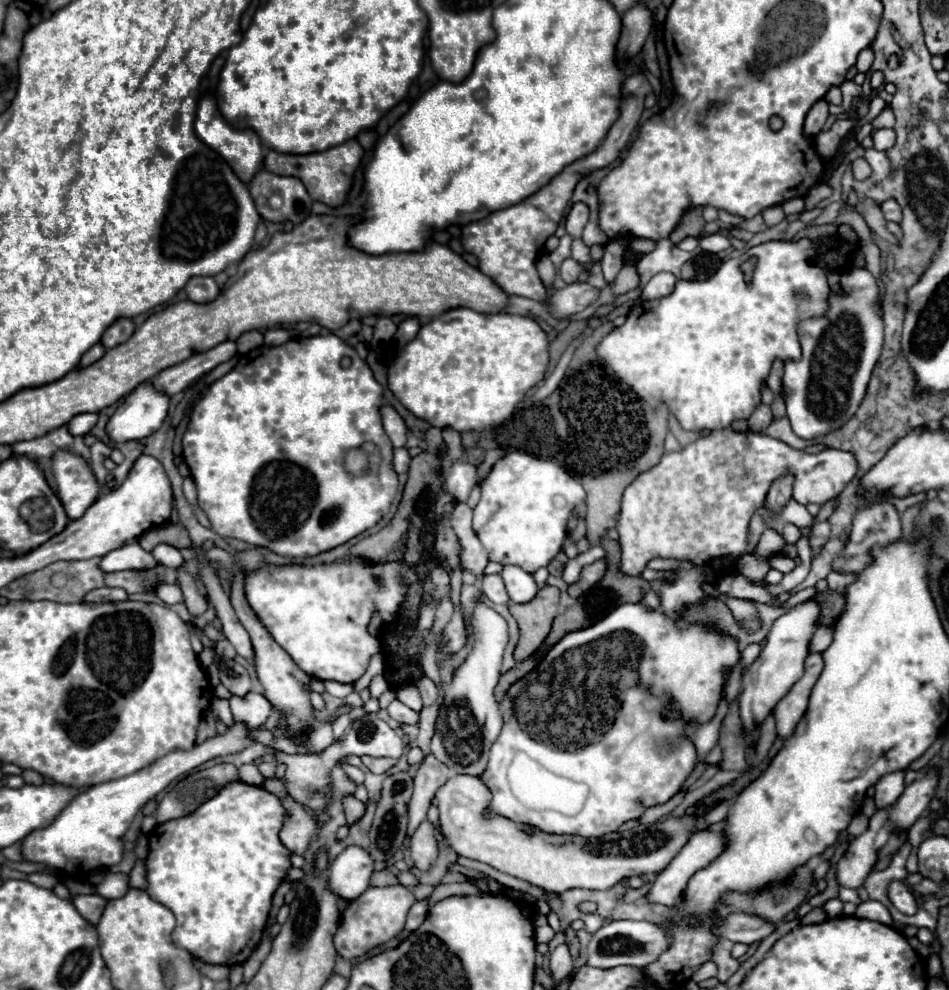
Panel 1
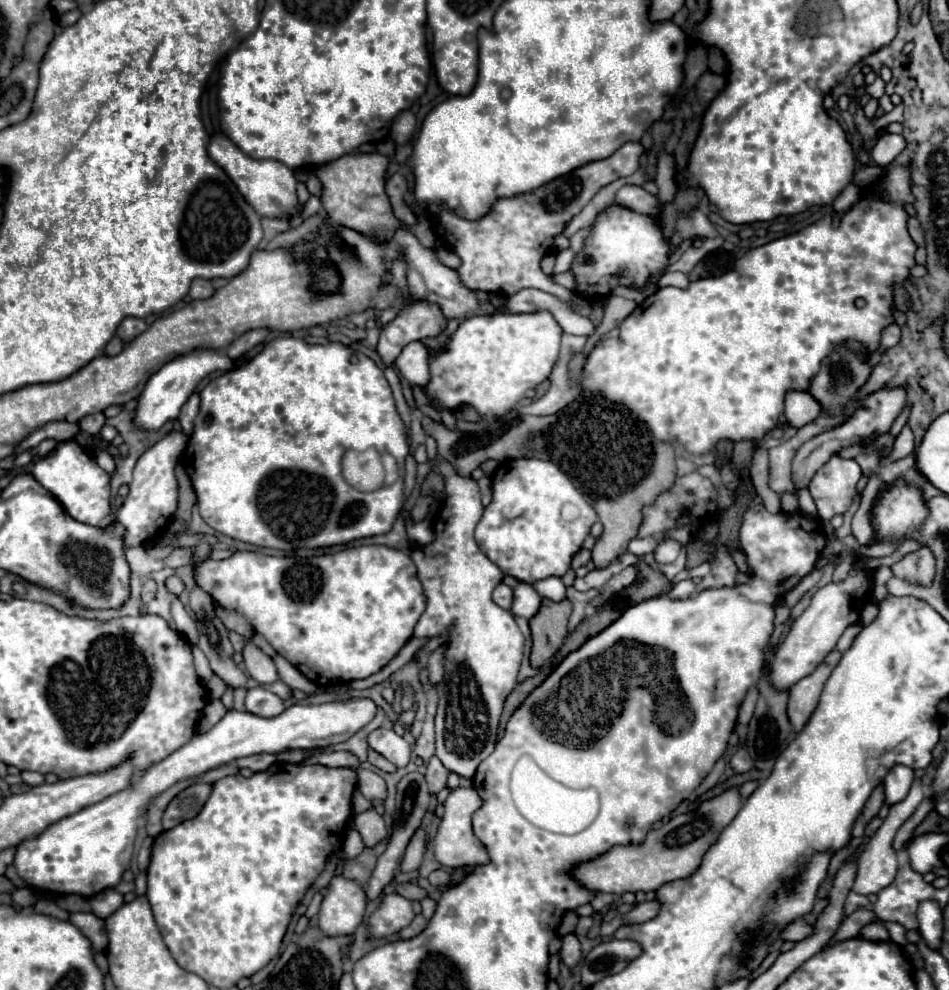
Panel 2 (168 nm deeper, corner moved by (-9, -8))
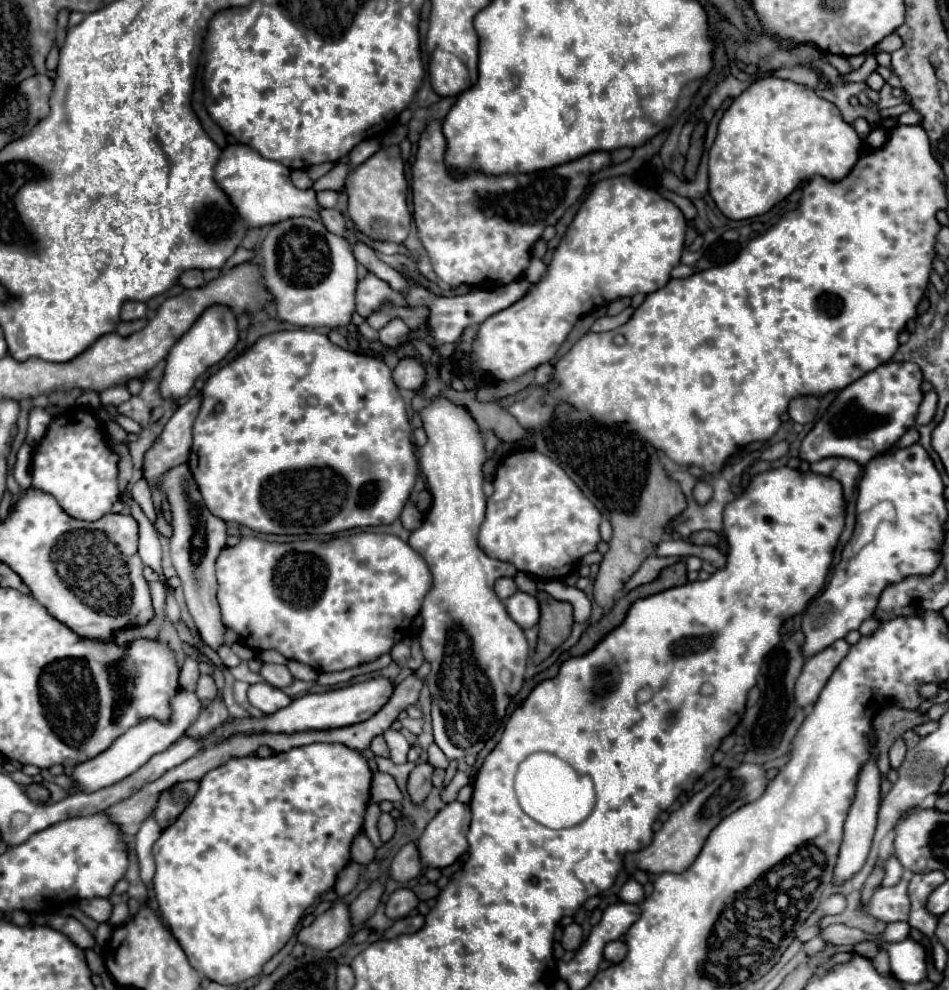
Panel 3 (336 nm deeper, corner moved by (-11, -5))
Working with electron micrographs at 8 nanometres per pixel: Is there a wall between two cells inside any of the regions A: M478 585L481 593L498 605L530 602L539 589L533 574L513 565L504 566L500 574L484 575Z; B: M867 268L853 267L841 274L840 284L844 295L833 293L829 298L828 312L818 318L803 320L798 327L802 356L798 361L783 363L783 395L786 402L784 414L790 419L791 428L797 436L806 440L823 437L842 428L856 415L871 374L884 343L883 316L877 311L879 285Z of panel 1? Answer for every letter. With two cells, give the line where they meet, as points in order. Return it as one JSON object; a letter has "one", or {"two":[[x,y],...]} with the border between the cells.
{"A":{"two":[[501,573],[501,580],[510,602]]},"B":"one"}

